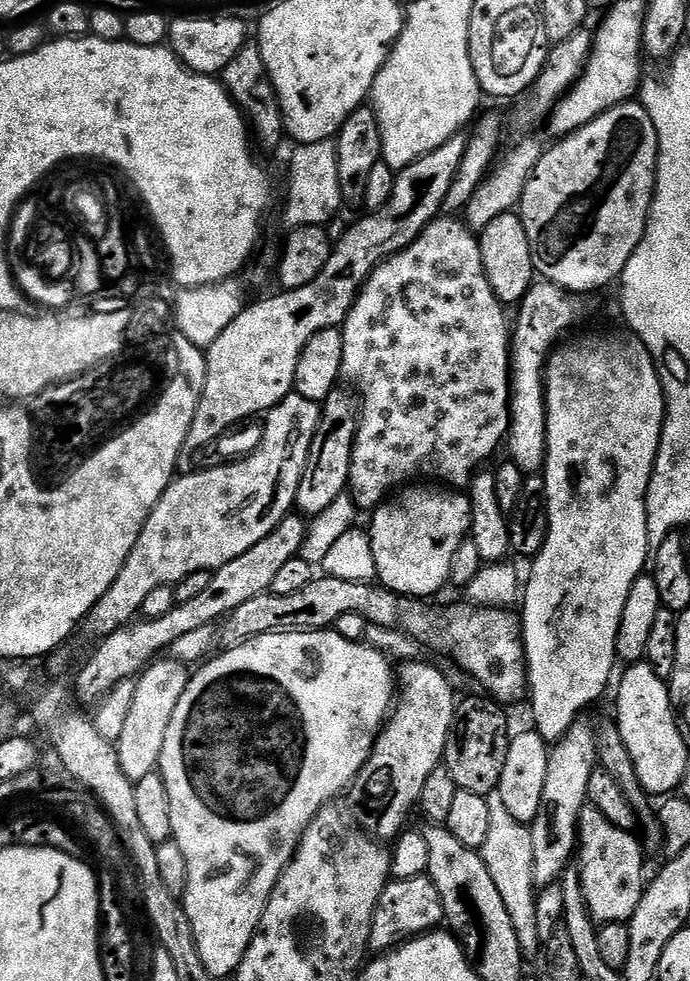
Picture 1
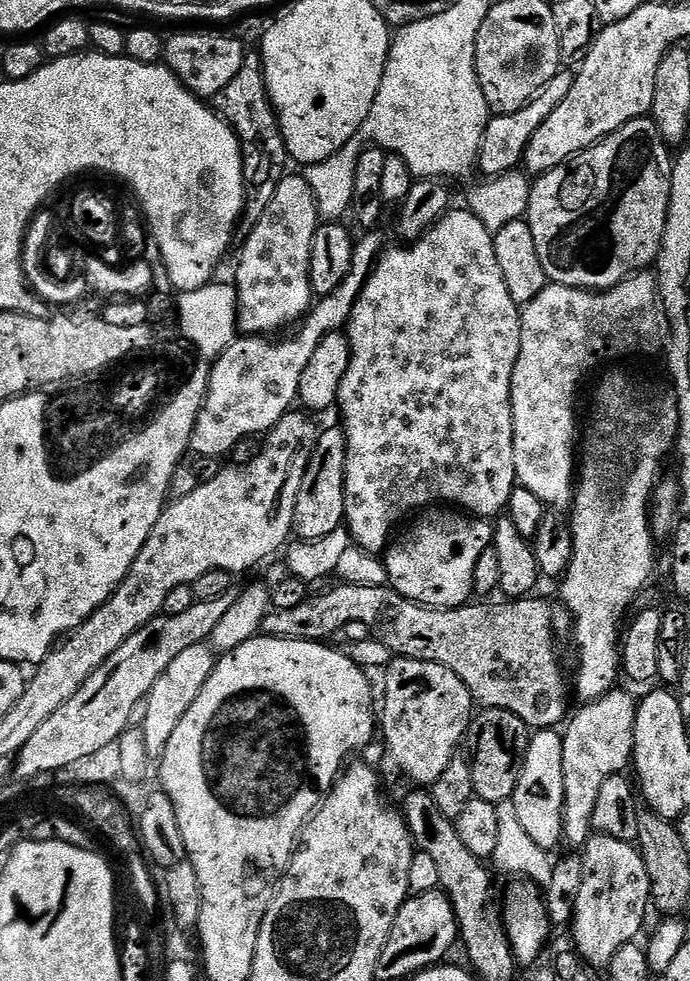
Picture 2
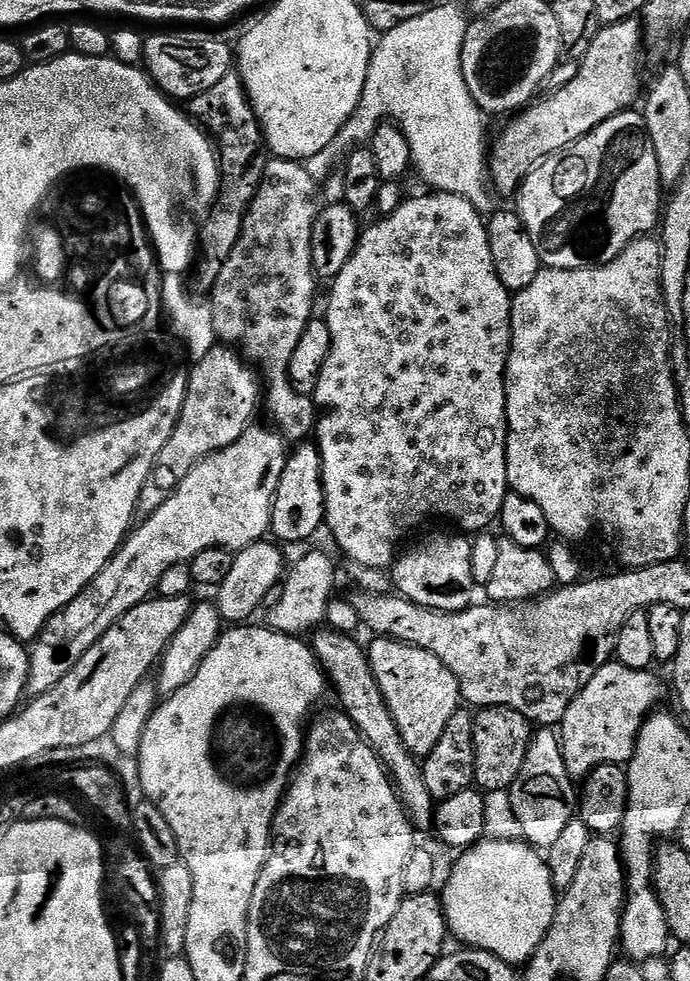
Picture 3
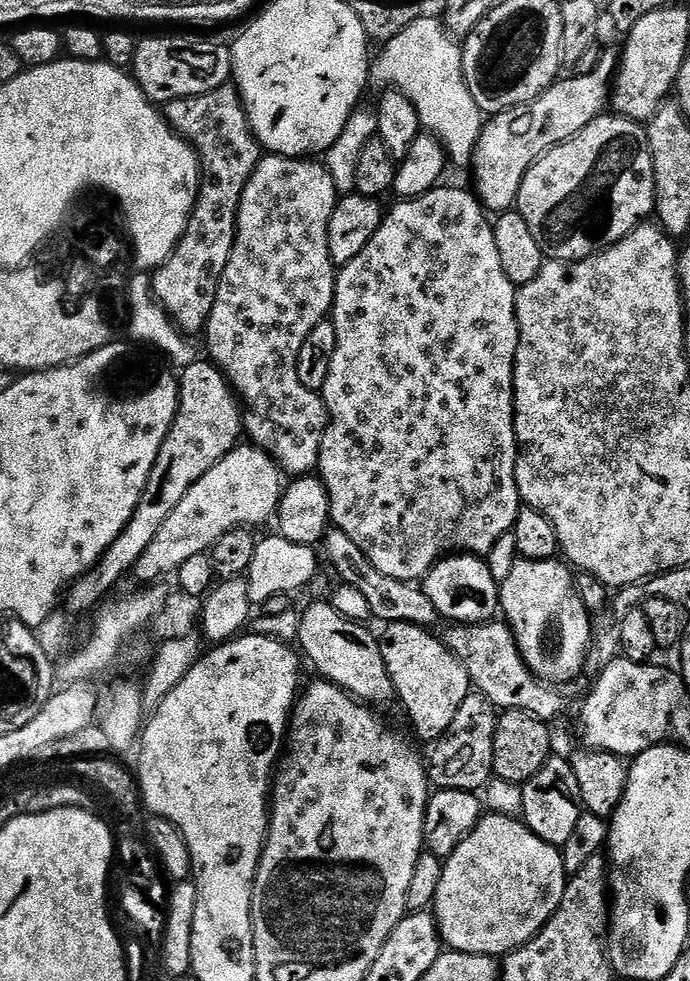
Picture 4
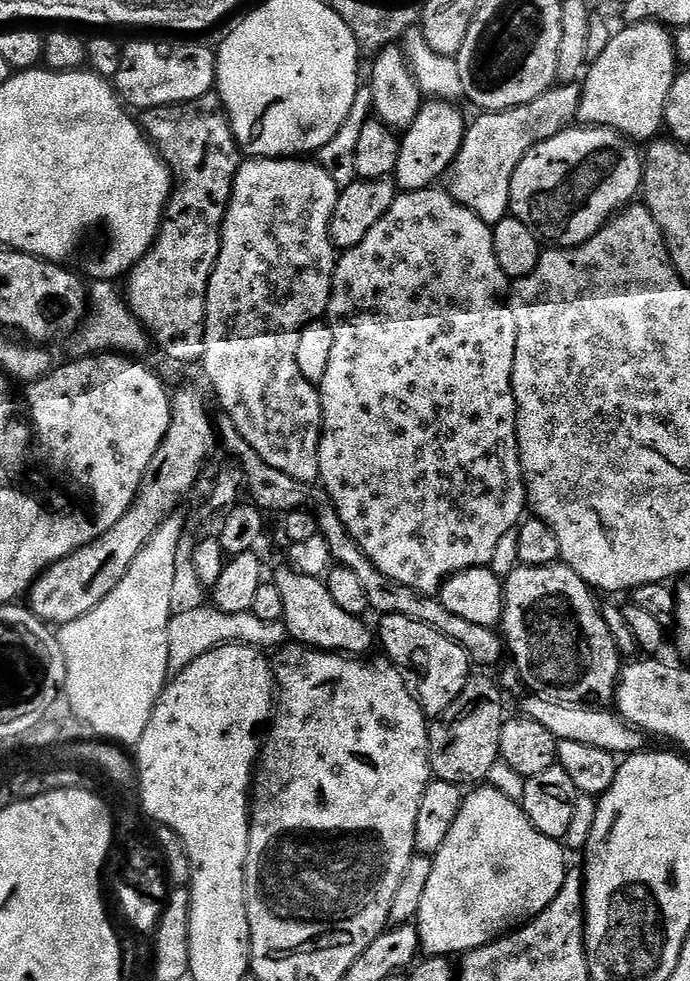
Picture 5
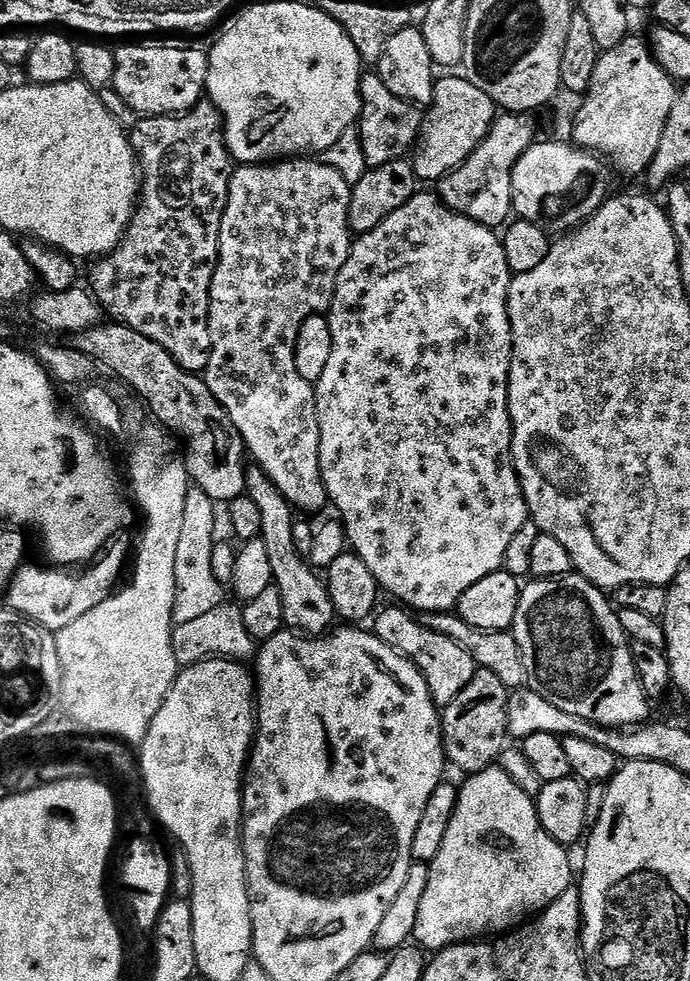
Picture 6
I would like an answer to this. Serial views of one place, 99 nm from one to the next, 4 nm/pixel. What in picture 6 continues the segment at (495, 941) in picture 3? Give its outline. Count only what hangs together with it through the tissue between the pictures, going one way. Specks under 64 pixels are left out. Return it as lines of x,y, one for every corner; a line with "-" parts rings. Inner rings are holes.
499,766
481,768
465,780
468,781
464,785
459,785
456,809
446,826
440,849
428,864
426,890
418,902
412,940
424,950
449,948
452,944
463,944
489,934
503,933
519,925
522,918
557,900
570,888
565,845
544,833
536,814
535,799
523,792
510,774

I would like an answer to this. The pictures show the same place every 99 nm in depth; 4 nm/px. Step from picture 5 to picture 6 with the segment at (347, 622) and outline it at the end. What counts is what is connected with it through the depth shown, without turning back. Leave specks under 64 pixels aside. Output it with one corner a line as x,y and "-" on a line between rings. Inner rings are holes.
255,466
247,469
246,495
254,502
254,506
258,506
262,518
262,530
258,538
266,542
266,555
270,557
272,582
278,594
282,594
282,614
285,625
291,631
305,636
318,636
329,631
337,619
337,614
331,604
325,581
305,557
304,560
300,557
302,554
294,538
294,526
298,520
297,517
292,517
294,515
292,505
278,490
278,486
274,486
270,477
261,468

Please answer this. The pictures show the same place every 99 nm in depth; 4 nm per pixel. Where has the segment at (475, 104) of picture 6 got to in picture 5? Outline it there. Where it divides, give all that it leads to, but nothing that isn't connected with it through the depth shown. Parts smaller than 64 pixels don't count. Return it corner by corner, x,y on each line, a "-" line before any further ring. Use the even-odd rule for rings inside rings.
429,99
421,107
418,118
414,118
408,131
403,133
398,166
394,173
400,192
417,192
423,188
431,188
439,181
436,179
439,176
441,179
451,168
466,131
466,119
464,120
463,114
456,107
455,103
446,100

